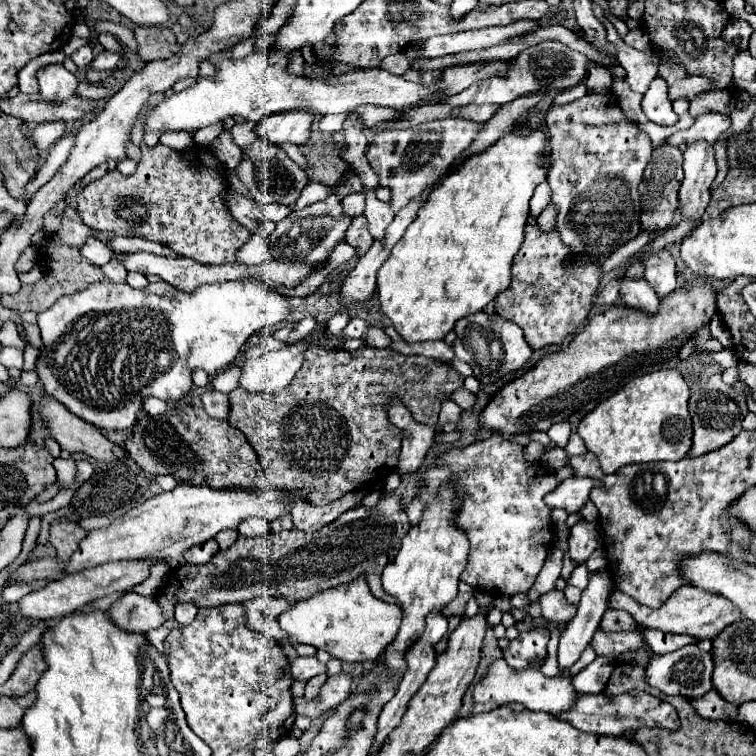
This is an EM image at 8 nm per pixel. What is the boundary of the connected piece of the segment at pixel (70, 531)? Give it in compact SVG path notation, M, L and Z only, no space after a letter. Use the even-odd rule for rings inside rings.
M53 523L49 533L49 543L55 547L61 561L67 561L77 551L81 539L87 537L87 529L77 523Z

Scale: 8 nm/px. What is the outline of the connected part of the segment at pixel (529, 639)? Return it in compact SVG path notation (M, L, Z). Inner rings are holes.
M533 629L521 633L517 639L509 641L509 645L503 649L503 659L507 659L507 665L513 669L525 669L533 661L543 659L547 655L547 641L549 641L547 629Z

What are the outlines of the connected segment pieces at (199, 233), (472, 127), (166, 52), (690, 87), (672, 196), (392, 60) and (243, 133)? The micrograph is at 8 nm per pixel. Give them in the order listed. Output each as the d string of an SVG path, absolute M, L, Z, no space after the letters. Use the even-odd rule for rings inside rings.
M139 145L141 159L133 175L121 175L119 171L109 171L99 181L89 183L77 197L77 213L81 221L91 229L107 229L115 231L121 237L141 237L149 241L159 241L169 245L177 255L195 259L205 265L221 265L221 263L237 263L235 251L251 237L247 227L241 227L233 215L227 211L223 193L225 185L225 169L217 161L215 155L207 147L193 145L189 151L175 151L165 145L147 147Z
M449 117L443 121L421 123L405 131L379 131L373 143L369 145L365 157L369 159L373 171L379 175L379 183L391 189L391 209L399 211L415 195L421 195L429 183L437 181L443 175L443 171L447 171L449 165L473 143L481 127L483 125L473 121Z
M133 27L139 57L145 61L169 59L179 53L181 45L167 27Z
M683 77L681 81L669 85L669 99L675 101L679 97L685 97L687 101L695 99L701 91L705 91L709 87L709 79L707 77Z
M675 147L663 149L663 151L653 151L653 157L649 161L649 165L645 167L645 175L643 175L643 183L639 183L639 193L641 193L641 203L643 203L643 211L641 211L641 229L649 231L653 235L665 231L671 227L673 215L677 211L677 191L681 187L683 181L683 153Z
M395 53L395 55L389 55L383 59L383 65L381 69L393 73L393 75L403 75L405 71L411 69L411 65L417 61L417 59L425 59L425 57L407 57L405 53Z
M245 122L243 125L235 125L231 129L231 135L239 147L247 147L249 143L255 141L255 123Z

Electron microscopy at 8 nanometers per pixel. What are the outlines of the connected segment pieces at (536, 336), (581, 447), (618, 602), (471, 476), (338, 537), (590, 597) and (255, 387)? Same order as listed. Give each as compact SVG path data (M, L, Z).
M529 215L523 245L513 259L511 287L495 299L495 313L517 323L533 349L561 345L573 335L585 323L593 295L599 291L601 263L595 263L595 267L579 267L575 275L567 275L563 271L563 259L567 259L567 247L563 247L559 233L541 231L535 217Z
M573 431L573 433L571 433L571 439L569 439L567 447L565 447L565 451L567 451L569 455L583 455L583 453L587 453L587 447L585 447L583 439Z
M683 585L679 587L659 609L643 607L641 603L635 603L631 597L623 595L621 591L611 593L611 603L609 609L625 609L639 625L659 629L663 633L683 633L683 635L693 635L695 639L715 639L727 625L735 623L741 615L741 611L721 595L711 595L707 591L699 591L699 587Z
M491 435L463 449L441 451L439 461L423 473L427 481L427 487L419 491L423 503L431 503L437 487L451 479L451 475L455 475L465 489L463 509L457 511L457 523L465 529L471 543L461 581L491 595L527 593L543 569L553 543L553 509L543 497L559 485L555 471L527 463L521 445L511 443L503 435Z
M393 491L383 493L375 507L353 507L351 511L343 513L339 521L341 523L335 521L315 533L303 533L299 529L293 529L293 531L281 531L281 533L267 533L265 537L255 537L255 539L239 537L231 545L231 549L215 553L205 565L183 565L179 567L179 571L169 571L165 591L157 595L159 605L163 607L163 615L171 619L175 605L181 601L191 603L195 607L215 607L215 605L225 605L225 603L245 603L257 597L279 597L281 595L285 599L291 599L291 603L297 603L297 601L309 599L311 595L319 591L331 589L345 581L353 581L361 575L365 575L365 581L375 597L395 603L395 597L387 595L381 587L381 571L391 559L395 559L401 547L401 539L411 529L405 507L401 503L401 495Z
M605 569L591 575L587 589L583 591L577 615L567 623L559 641L559 669L569 669L589 645L599 619L607 611L607 595L613 589L613 581Z
M315 325L309 337L301 339L295 345L283 347L279 351L265 353L257 359L247 359L243 363L243 375L241 375L241 387L245 391L261 391L261 393L275 393L285 389L299 367L303 365L305 351L313 345L323 345L327 339L331 339L325 331L325 325Z

